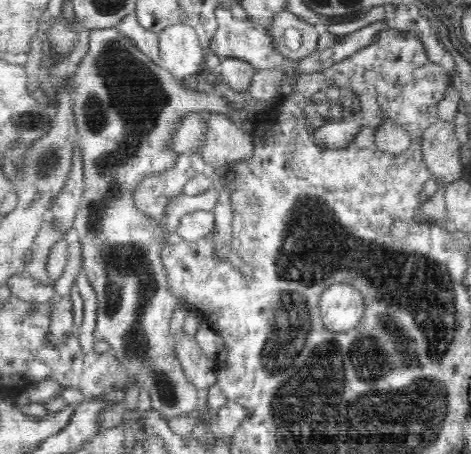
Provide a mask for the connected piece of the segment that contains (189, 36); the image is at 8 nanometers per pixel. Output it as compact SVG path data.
M188 23L166 26L157 33L161 66L166 67L174 79L204 70L206 50L200 46L197 32Z

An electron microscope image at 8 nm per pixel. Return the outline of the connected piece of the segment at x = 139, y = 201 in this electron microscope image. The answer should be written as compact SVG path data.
M200 153L181 154L174 167L162 174L144 178L134 190L136 208L144 215L161 221L172 197L182 193L184 185L196 175L203 174L207 163Z

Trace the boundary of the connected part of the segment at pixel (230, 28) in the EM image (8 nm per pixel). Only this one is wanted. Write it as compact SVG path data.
M224 4L215 8L217 19L217 30L211 38L208 52L216 54L218 58L239 58L251 64L256 70L273 69L278 67L284 76L291 75L295 71L297 60L284 58L278 51L273 49L272 39L268 34L268 27L264 27L250 18L238 20L232 16L230 8Z

